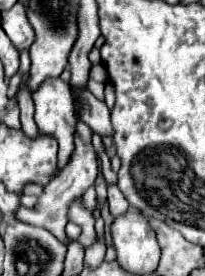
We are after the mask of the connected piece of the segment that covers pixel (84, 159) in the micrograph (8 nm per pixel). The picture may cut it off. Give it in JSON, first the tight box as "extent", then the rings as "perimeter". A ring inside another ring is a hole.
{"extent":[17,122,97,244],"perimeter":[[[83,122],[77,124],[77,132],[75,132],[75,152],[69,160],[69,164],[63,168],[63,172],[53,178],[45,188],[43,188],[43,194],[39,196],[37,204],[33,208],[25,208],[25,206],[19,206],[17,210],[17,220],[21,222],[27,222],[27,224],[33,224],[33,226],[43,226],[45,230],[49,230],[55,238],[59,238],[63,244],[69,244],[67,236],[65,236],[65,226],[69,222],[69,206],[73,200],[77,200],[79,196],[85,194],[85,190],[95,182],[97,178],[97,156],[95,156],[95,150],[93,150],[93,144],[91,144],[91,128]]]}

